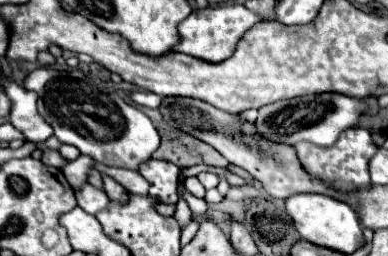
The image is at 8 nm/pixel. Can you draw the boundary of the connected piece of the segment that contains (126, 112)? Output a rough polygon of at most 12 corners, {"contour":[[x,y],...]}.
{"contour":[[79,69],[23,87],[61,143],[139,171],[159,147],[147,115]]}

